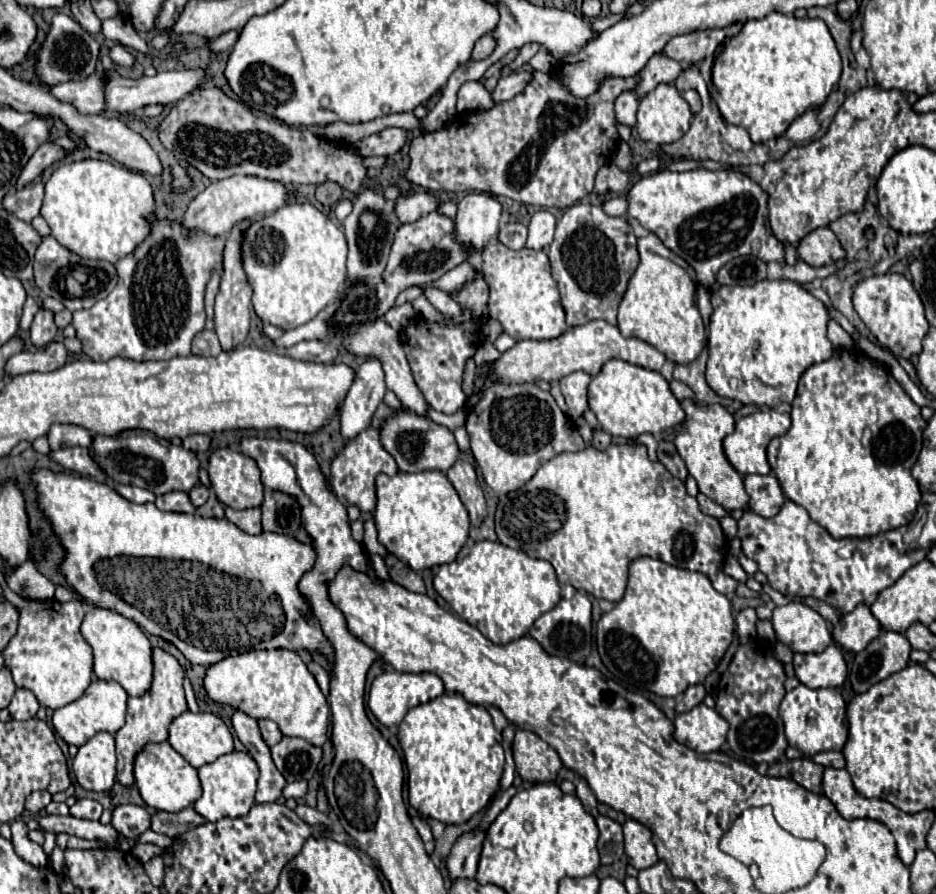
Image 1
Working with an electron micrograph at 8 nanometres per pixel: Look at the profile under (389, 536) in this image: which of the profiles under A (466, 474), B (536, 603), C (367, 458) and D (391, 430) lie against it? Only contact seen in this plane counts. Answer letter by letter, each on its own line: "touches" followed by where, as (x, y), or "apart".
A: touches (459, 497)
B: touches (453, 560)
C: touches (375, 486)
D: touches (422, 471)

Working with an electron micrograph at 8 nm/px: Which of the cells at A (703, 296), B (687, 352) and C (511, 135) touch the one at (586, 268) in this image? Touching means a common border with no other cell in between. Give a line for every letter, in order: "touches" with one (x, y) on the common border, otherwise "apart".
A: apart
B: touches (628, 281)
C: touches (571, 205)

